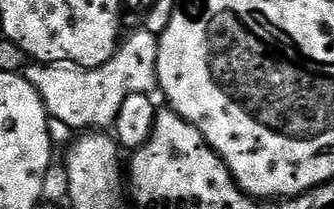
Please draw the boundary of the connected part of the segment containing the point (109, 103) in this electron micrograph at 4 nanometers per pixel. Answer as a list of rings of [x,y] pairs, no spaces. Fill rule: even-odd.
[[[137,28],[125,37],[116,57],[104,66],[77,68],[72,64],[28,64],[22,70],[25,78],[38,92],[49,119],[69,126],[75,132],[92,132],[97,128],[115,127],[118,108],[122,108],[125,96],[134,94],[151,95],[157,89],[159,37],[149,30]],[[153,90],[153,91],[152,91]],[[108,126],[108,127],[104,127]]]

